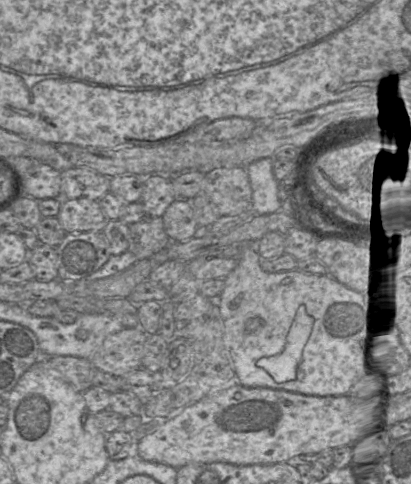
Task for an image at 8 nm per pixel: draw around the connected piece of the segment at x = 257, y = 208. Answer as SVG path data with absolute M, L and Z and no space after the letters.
M262 158L245 167L252 188L251 211L257 215L280 211L280 183L273 174L272 158Z

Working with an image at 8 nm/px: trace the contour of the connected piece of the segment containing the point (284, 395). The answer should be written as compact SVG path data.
M236 383L183 408L155 432L142 436L136 445L136 454L143 460L163 463L175 468L212 462L234 465L287 462L301 454L318 453L342 445L353 445L367 433L369 417L379 403L379 394L372 397L313 396L283 389L245 387Z

